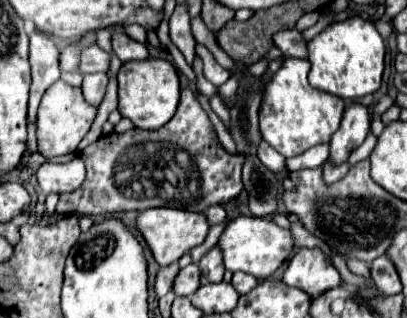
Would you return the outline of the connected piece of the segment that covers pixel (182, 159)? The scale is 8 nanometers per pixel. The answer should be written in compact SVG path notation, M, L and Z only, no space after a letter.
M187 86L181 92L181 104L175 116L157 130L139 130L131 128L123 134L111 132L101 136L97 142L87 146L81 152L81 160L87 166L85 182L69 194L59 196L57 214L59 216L111 216L115 212L129 212L129 210L147 210L147 208L177 208L177 210L191 210L191 212L207 212L211 206L225 206L241 194L241 162L243 156L235 156L223 148L217 138L217 132L195 98L195 92Z

